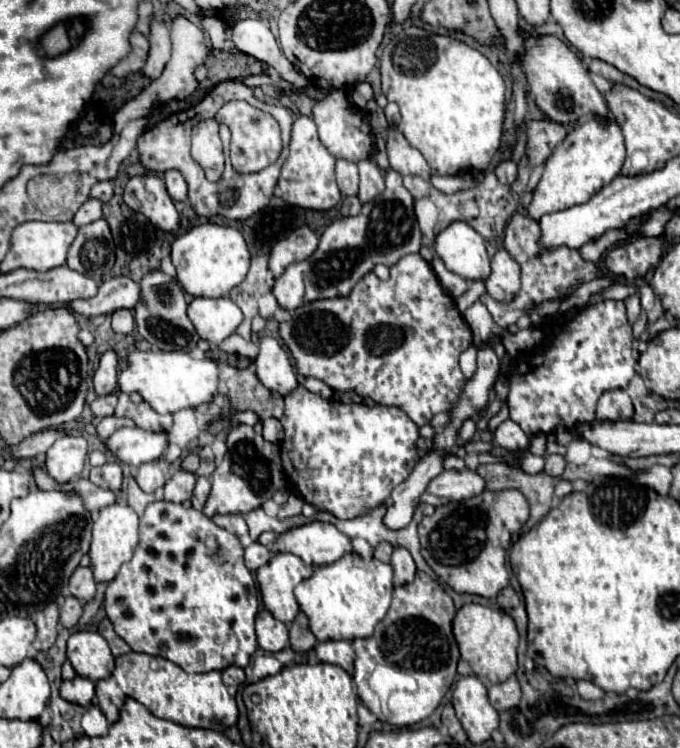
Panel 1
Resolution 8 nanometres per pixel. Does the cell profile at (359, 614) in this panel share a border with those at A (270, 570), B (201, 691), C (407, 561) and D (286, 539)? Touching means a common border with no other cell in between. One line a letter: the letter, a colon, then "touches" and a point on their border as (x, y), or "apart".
A: touches (298, 584)
B: apart
C: touches (393, 574)
D: touches (334, 561)

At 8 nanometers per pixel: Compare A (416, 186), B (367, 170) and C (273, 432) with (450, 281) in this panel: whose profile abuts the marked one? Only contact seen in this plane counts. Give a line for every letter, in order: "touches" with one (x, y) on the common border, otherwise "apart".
A: apart
B: apart
C: apart

